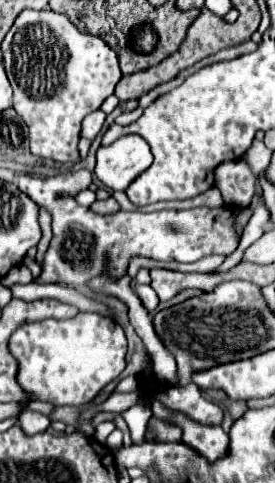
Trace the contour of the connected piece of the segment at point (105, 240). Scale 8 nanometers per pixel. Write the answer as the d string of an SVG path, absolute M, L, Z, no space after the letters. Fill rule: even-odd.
M76 170L76 172L62 172L50 178L38 178L32 174L20 174L18 176L18 188L28 194L38 206L46 208L52 216L52 240L44 254L42 272L36 278L38 284L68 284L72 288L80 288L84 282L88 282L92 276L96 276L102 270L102 260L108 260L108 272L112 276L120 276L128 268L128 258L134 254L142 254L156 260L176 260L176 262L196 262L202 256L208 254L232 254L238 246L238 236L232 230L232 218L234 212L228 206L222 208L192 208L192 210L162 210L162 212L126 212L118 210L114 214L94 214L90 208L76 206L74 196L90 186L90 172L88 170ZM64 192L70 198L58 198L58 194Z

